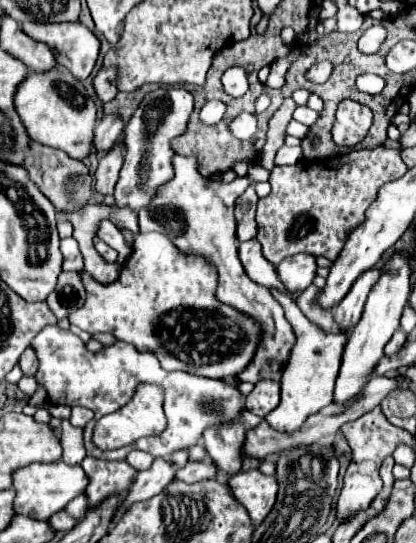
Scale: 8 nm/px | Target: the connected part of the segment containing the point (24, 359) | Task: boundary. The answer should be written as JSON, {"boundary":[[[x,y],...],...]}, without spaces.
{"boundary":[[[28,347],[28,349],[22,353],[22,357],[20,357],[20,369],[22,369],[22,373],[24,373],[24,375],[34,375],[36,369],[38,369],[36,363],[38,363],[38,359],[36,359],[32,347]]]}

